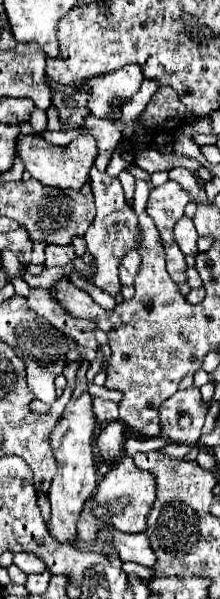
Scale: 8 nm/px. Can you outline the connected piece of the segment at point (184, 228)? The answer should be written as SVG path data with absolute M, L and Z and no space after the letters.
M184 216L182 220L178 220L178 224L174 226L174 236L176 236L176 242L178 242L180 250L186 256L196 256L198 254L198 232L196 232L190 218Z

